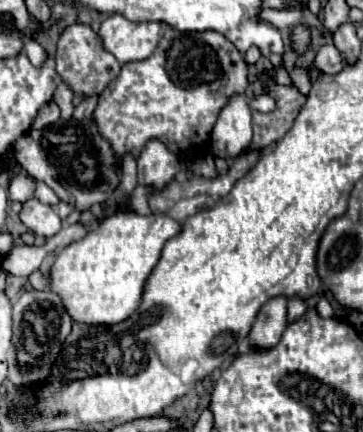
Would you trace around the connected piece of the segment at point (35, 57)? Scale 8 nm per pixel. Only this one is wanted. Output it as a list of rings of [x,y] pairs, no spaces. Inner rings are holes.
[[[26,40],[26,44],[24,44],[24,52],[28,54],[28,58],[30,58],[30,62],[34,64],[34,66],[42,66],[44,64],[44,58],[46,58],[46,50],[36,42],[36,40]]]

